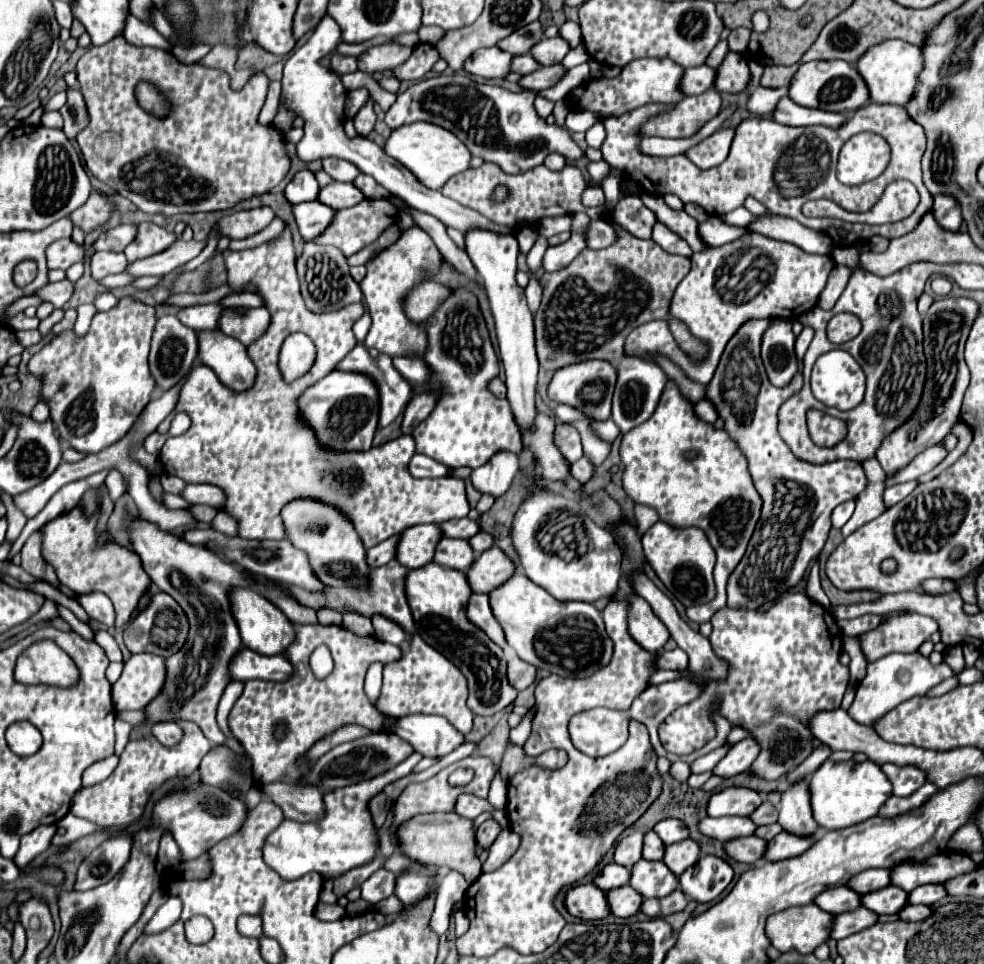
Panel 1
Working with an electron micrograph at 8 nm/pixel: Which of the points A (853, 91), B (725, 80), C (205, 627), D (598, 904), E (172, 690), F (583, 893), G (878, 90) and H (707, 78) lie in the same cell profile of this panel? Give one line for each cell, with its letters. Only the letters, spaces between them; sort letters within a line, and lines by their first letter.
A
B
C E
D F
G
H

